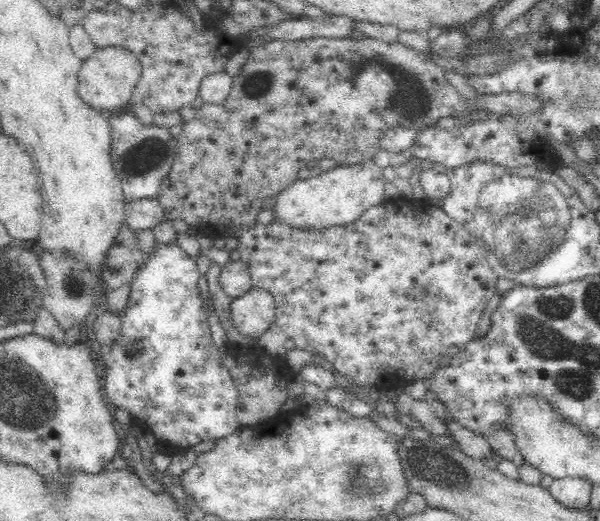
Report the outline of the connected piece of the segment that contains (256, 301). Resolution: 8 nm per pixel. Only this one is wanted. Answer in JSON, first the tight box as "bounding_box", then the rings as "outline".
{"bounding_box":[230,288,275,341],"outline":[[[253,288],[231,301],[230,318],[238,334],[257,341],[275,323],[275,300],[271,293]]]}

